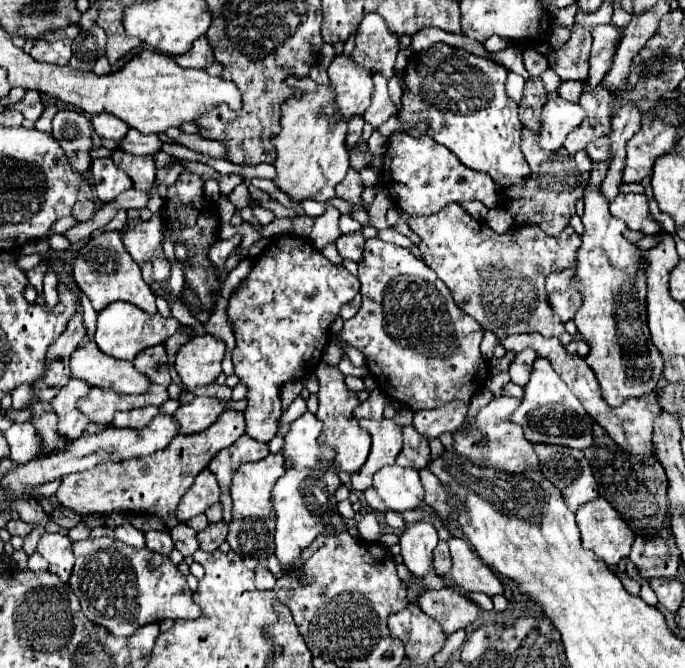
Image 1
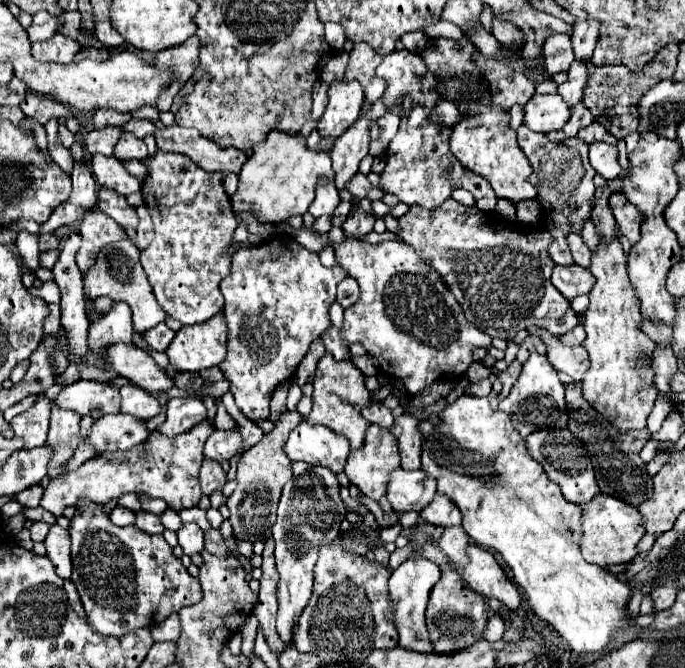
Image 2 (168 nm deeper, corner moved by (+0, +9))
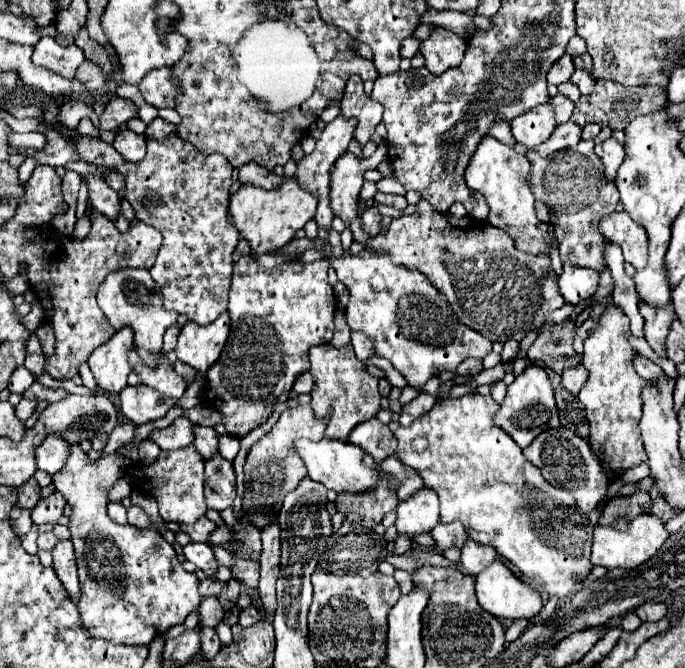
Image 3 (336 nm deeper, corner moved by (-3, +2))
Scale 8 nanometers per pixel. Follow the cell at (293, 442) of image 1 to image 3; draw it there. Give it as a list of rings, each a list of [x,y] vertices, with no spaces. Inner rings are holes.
[[[296,440],[294,444],[298,456],[304,460],[308,476],[316,482],[322,482],[326,488],[340,492],[364,492],[368,488],[372,488],[376,484],[376,472],[372,472],[372,468],[366,468],[362,464],[362,456],[364,450],[356,444],[350,442],[342,442],[342,440],[320,440],[320,442],[312,442],[312,440]]]

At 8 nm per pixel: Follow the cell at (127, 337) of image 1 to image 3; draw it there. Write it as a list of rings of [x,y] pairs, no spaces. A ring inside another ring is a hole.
[[[120,328],[108,342],[98,346],[90,358],[90,370],[96,384],[110,394],[118,394],[126,386],[126,378],[132,372],[126,360],[126,350],[132,346],[132,330]]]

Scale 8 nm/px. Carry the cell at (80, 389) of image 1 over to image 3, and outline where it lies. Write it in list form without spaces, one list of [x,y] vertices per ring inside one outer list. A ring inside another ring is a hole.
[[[70,444],[70,454],[64,464],[64,468],[56,474],[52,474],[54,488],[68,500],[72,506],[70,516],[70,534],[74,542],[76,562],[78,562],[78,576],[80,576],[80,616],[84,628],[94,638],[104,638],[112,644],[126,644],[126,646],[148,646],[156,636],[168,632],[170,628],[182,624],[190,612],[194,612],[200,604],[200,592],[198,592],[198,578],[192,572],[186,572],[176,558],[176,552],[172,544],[168,544],[160,532],[156,530],[140,530],[130,524],[120,526],[112,522],[106,514],[106,490],[126,472],[124,458],[120,454],[112,453],[104,456],[97,462],[90,462],[88,454],[80,448],[80,444]],[[98,568],[120,568],[118,576],[104,576],[98,572]]]

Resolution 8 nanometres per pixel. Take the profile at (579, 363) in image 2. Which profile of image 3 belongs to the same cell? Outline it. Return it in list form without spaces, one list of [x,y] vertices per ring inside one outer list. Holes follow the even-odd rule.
[[[576,364],[576,368],[566,368],[562,372],[562,386],[572,392],[572,394],[578,394],[580,388],[584,386],[588,378],[588,370],[584,368],[584,364]]]

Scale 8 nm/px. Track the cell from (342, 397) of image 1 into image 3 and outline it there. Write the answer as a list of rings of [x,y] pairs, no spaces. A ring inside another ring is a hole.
[[[330,344],[314,346],[310,350],[310,374],[314,378],[312,388],[312,410],[314,416],[320,420],[326,420],[324,438],[336,438],[336,440],[348,440],[352,428],[356,428],[360,422],[370,420],[380,410],[380,392],[378,392],[378,378],[370,376],[366,372],[364,362],[360,362],[354,356],[352,346],[334,348]]]

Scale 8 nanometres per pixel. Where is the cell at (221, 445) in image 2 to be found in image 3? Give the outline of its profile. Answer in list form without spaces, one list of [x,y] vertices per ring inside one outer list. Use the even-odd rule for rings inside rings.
[[[206,426],[196,428],[194,446],[204,456],[204,460],[210,460],[214,454],[218,454],[218,440],[220,436],[214,432],[214,428],[206,428]]]

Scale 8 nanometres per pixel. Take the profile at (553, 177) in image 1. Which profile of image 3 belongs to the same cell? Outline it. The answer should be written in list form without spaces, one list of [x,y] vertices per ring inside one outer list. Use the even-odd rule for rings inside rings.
[[[580,142],[578,146],[560,150],[548,158],[542,158],[540,154],[536,154],[536,150],[530,148],[526,152],[526,158],[532,164],[530,172],[532,192],[534,196],[538,192],[538,200],[542,200],[550,210],[550,226],[554,228],[558,240],[560,260],[564,264],[570,262],[594,270],[604,268],[606,266],[602,258],[604,238],[600,236],[598,224],[602,216],[614,212],[620,196],[614,182],[608,182],[604,176],[604,166],[594,152],[594,142]]]

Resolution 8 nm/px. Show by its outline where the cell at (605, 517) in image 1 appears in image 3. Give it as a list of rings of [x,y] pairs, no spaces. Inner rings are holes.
[[[638,514],[628,522],[628,530],[616,530],[612,524],[606,526],[596,526],[594,528],[594,546],[592,546],[592,564],[604,566],[608,570],[612,568],[636,568],[642,562],[650,560],[658,548],[666,542],[668,530],[664,524],[650,516],[650,514]]]

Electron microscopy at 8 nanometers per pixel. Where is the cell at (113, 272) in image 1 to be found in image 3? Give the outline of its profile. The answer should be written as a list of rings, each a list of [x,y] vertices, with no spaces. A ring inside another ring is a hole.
[[[120,268],[108,274],[98,288],[98,306],[104,310],[116,330],[120,330],[122,326],[130,326],[134,330],[134,344],[138,346],[142,360],[148,366],[156,366],[152,354],[160,352],[162,336],[166,328],[176,324],[178,314],[162,308],[162,294],[158,292],[158,286],[152,280],[150,272],[146,268]]]

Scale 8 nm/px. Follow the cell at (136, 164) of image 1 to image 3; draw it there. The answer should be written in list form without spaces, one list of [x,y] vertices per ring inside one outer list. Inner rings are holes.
[[[120,130],[116,134],[116,140],[112,142],[112,146],[124,156],[124,160],[128,162],[138,162],[146,156],[146,140],[138,134],[134,134],[132,130]]]

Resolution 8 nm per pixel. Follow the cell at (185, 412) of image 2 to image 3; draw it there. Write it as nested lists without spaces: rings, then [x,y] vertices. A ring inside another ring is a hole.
[[[180,416],[176,418],[168,428],[154,430],[150,434],[150,440],[154,440],[162,450],[178,450],[194,444],[194,424],[186,418]]]

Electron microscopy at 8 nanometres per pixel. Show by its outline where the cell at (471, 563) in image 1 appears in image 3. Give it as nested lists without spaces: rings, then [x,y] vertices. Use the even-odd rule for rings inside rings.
[[[494,560],[484,572],[476,576],[476,596],[478,604],[500,620],[518,620],[518,618],[534,618],[542,608],[542,598],[536,590],[520,582],[500,560]]]

